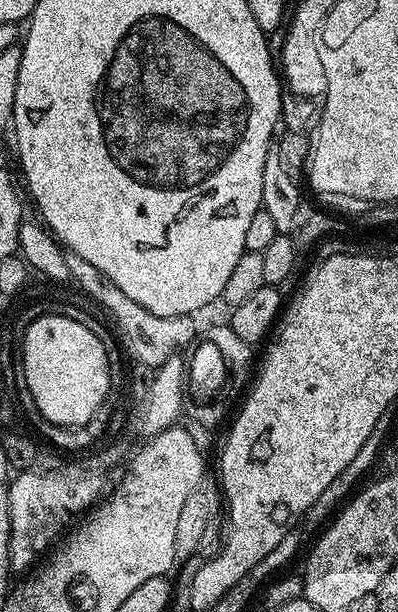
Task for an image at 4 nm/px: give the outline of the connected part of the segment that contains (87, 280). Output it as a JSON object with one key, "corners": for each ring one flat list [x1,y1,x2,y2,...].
{"corners":[[72,253,66,254,67,269,69,278,75,284,81,286,81,291,85,295,90,295,111,318,117,322,117,327,121,330,121,339,125,342,125,351,137,363,142,363,148,369,156,369,164,365,171,356,178,354,193,338,196,340,197,323,193,315,176,315,175,317,159,317,151,313,151,309,143,309,139,301,131,301,115,281,111,281,91,261,83,261,83,257]]}

